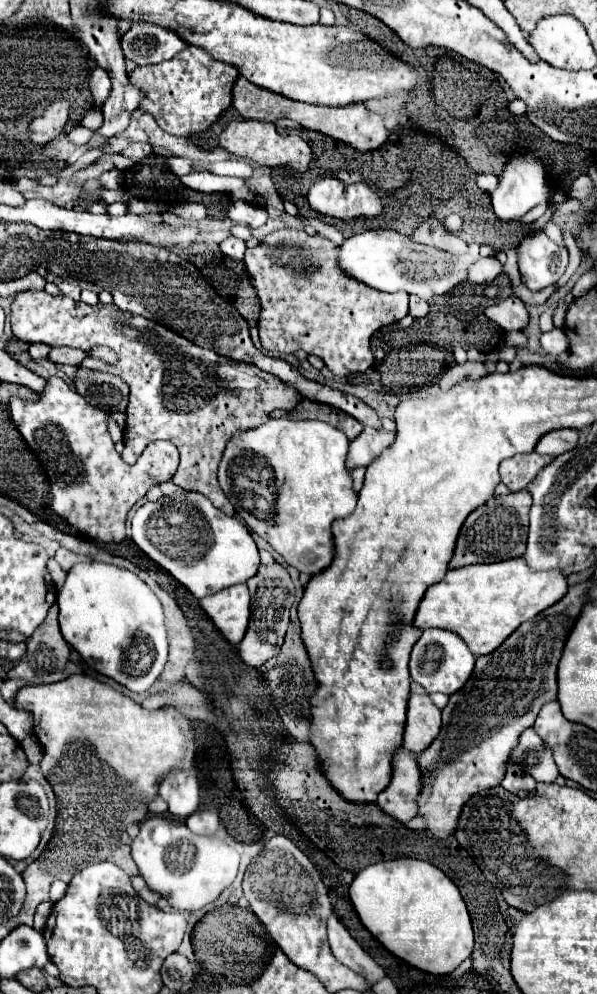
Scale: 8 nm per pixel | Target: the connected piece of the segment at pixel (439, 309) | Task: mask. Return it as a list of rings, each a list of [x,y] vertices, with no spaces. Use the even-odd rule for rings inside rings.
[[[463,282],[443,296],[431,298],[429,300],[431,310],[425,318],[417,318],[409,328],[401,328],[401,326],[395,326],[395,324],[387,326],[383,330],[385,340],[391,344],[391,348],[405,348],[413,342],[415,344],[417,342],[429,342],[429,344],[439,346],[439,348],[449,348],[449,346],[463,346],[465,350],[477,348],[477,350],[483,350],[483,354],[499,350],[503,330],[483,314],[483,310],[489,304],[493,304],[493,300],[483,294],[485,288],[487,288],[485,284]]]

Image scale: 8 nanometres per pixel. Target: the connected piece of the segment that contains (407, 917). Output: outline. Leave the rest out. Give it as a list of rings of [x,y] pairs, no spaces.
[[[399,858],[367,866],[355,876],[349,896],[365,928],[389,952],[423,972],[449,974],[471,956],[473,926],[465,900],[453,880],[431,862]]]

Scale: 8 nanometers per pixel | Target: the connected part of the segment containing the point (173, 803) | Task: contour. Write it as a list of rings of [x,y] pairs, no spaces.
[[[171,772],[159,786],[159,796],[177,818],[189,818],[199,808],[199,784],[193,774]]]

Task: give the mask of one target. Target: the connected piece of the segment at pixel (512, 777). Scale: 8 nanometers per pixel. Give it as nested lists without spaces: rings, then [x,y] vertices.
[[[509,762],[507,774],[505,774],[501,786],[505,790],[509,790],[511,794],[517,794],[517,796],[523,796],[525,798],[529,794],[535,794],[537,782],[533,778],[529,778],[529,774],[525,774],[521,768],[517,768],[515,762]]]

